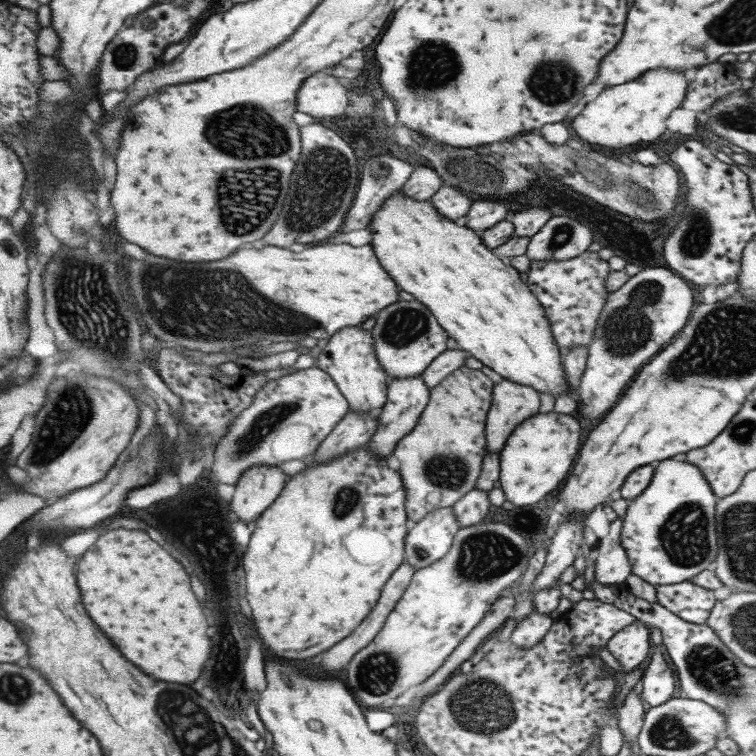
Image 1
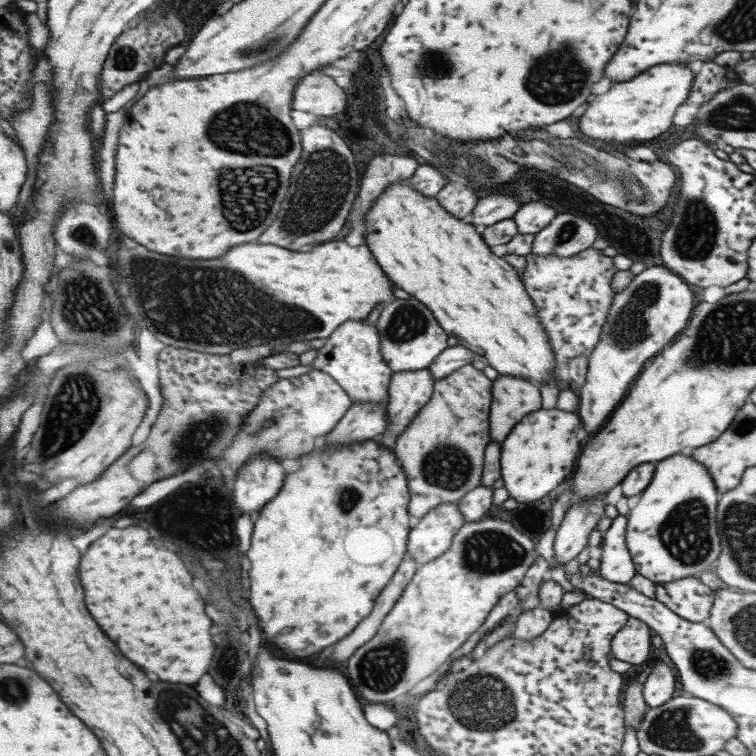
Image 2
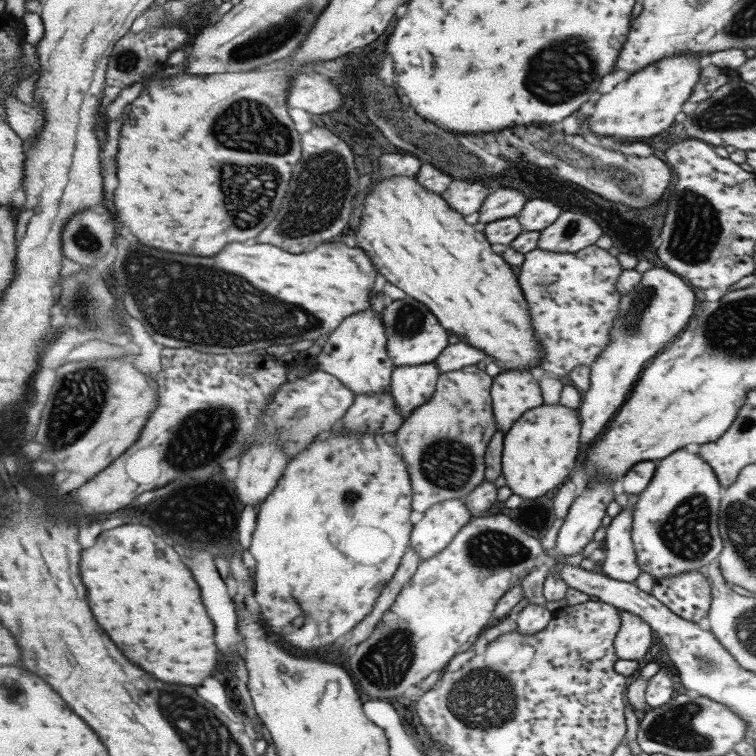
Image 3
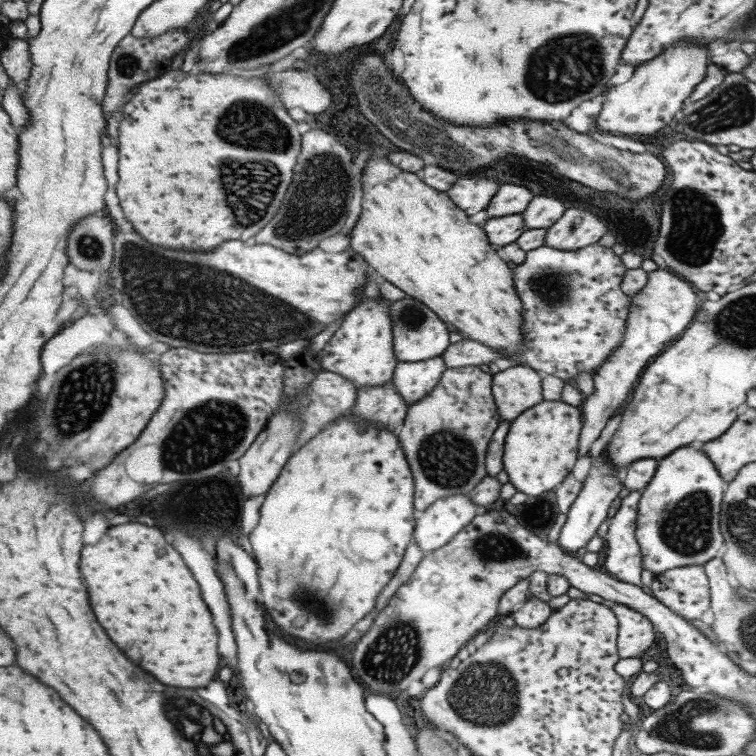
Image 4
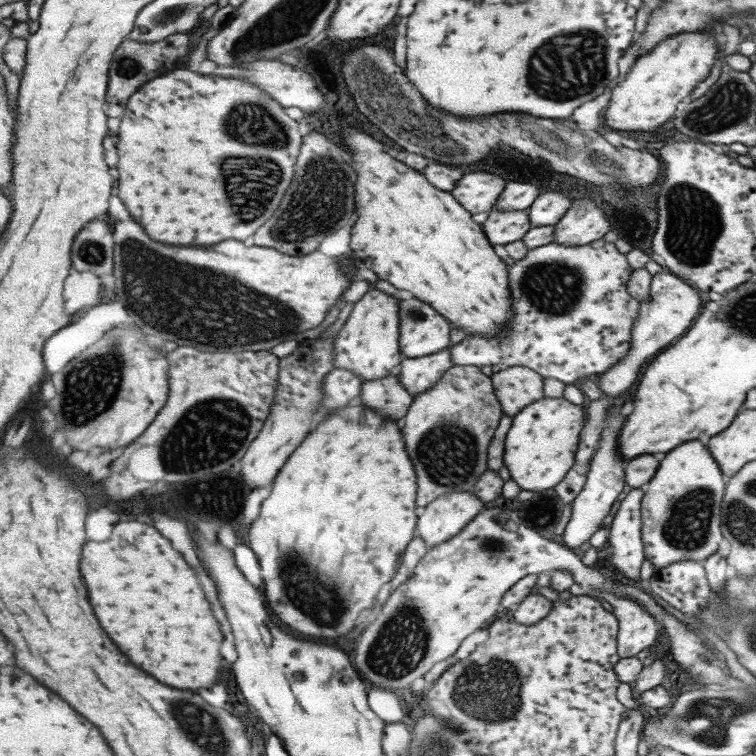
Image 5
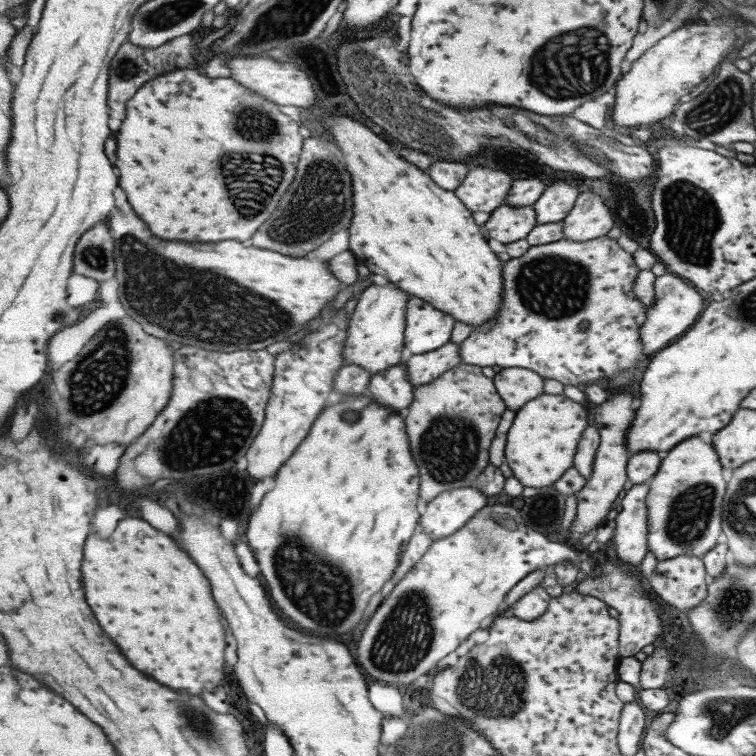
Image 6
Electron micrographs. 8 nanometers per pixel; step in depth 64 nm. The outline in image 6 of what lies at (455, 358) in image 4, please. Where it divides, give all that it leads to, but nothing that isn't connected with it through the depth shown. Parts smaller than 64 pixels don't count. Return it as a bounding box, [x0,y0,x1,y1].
[460,235,648,388]

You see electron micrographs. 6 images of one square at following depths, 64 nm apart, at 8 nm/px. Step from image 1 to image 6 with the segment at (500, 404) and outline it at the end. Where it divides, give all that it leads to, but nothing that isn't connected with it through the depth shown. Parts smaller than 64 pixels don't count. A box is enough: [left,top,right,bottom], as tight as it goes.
[493,367,544,412]

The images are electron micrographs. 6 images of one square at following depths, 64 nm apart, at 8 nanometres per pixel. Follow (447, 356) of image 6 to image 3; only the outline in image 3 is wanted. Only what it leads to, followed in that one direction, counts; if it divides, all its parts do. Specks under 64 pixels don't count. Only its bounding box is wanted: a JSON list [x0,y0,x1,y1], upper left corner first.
[389,361,441,420]

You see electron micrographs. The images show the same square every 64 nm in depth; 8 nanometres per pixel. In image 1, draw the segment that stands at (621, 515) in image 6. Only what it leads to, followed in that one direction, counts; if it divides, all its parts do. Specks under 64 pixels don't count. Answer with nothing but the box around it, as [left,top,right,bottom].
[594,518,634,585]

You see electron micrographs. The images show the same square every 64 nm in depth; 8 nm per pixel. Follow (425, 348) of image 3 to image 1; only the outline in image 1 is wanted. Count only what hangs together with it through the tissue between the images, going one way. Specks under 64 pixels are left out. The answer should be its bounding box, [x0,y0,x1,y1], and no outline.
[371,300,448,379]

